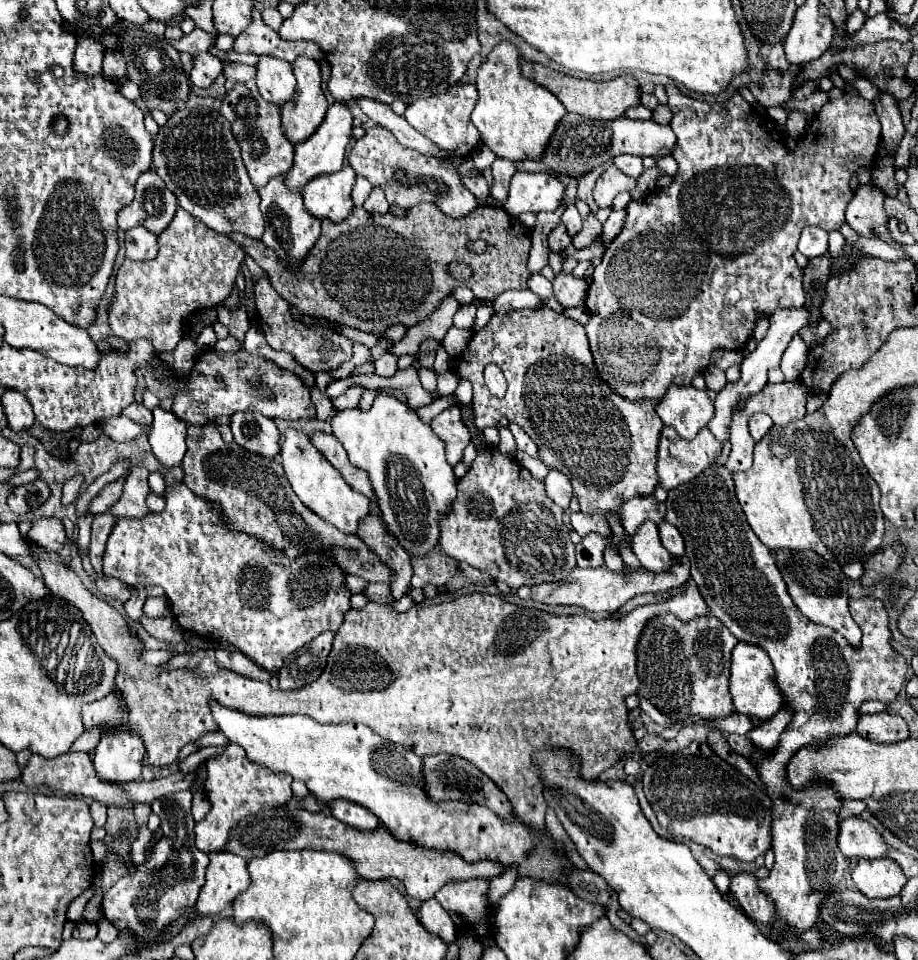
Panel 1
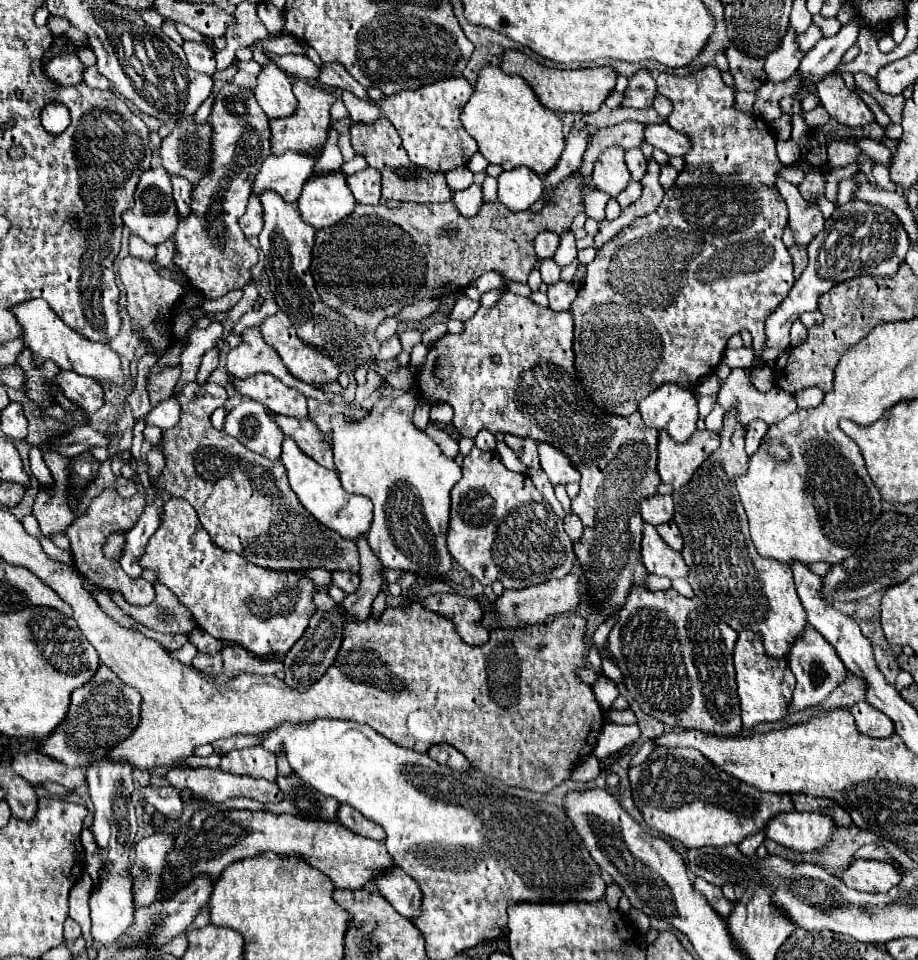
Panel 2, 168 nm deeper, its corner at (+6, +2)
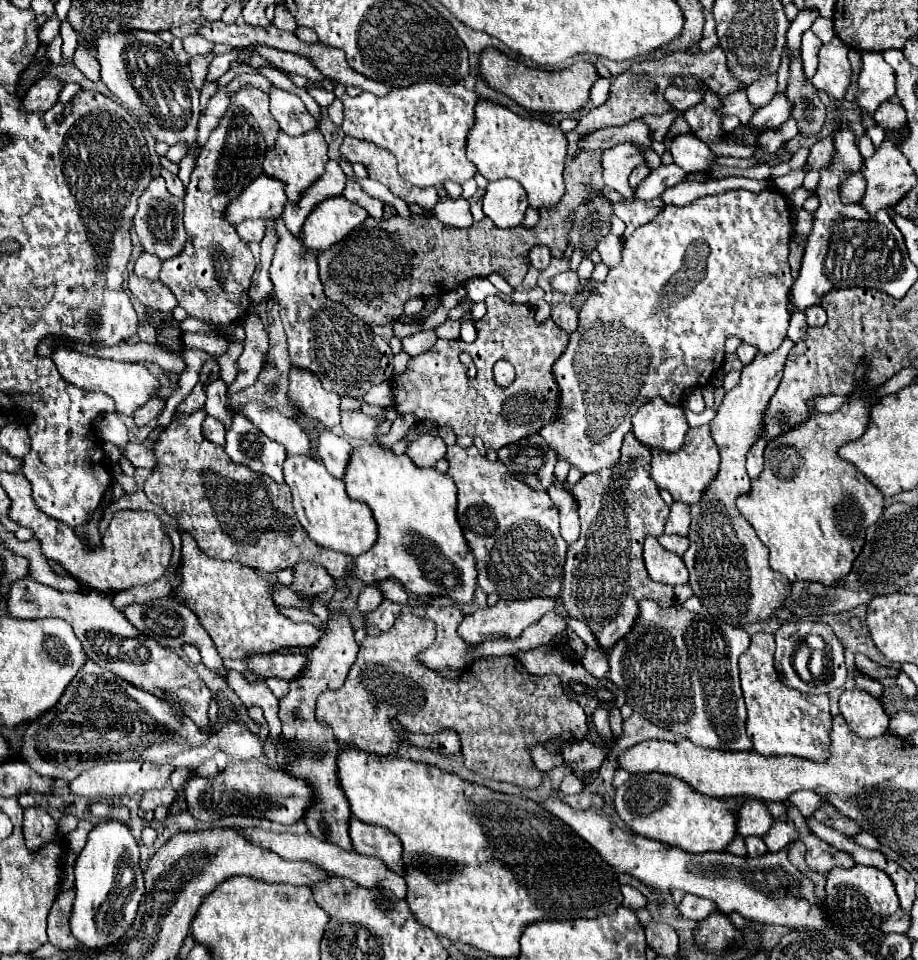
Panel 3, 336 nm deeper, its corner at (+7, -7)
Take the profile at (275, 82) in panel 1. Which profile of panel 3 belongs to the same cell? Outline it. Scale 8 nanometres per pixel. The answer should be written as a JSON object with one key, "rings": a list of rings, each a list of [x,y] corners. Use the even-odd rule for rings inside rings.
{"rings":[[[278,87],[270,89],[270,113],[288,135],[304,135],[318,127],[318,121],[306,111],[302,99]]]}

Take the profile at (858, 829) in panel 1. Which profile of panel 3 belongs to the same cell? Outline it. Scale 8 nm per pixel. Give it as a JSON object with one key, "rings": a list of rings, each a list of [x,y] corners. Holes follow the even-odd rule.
{"rings":[[[752,801],[748,803],[742,811],[740,811],[740,821],[738,821],[738,829],[740,835],[756,835],[756,837],[764,837],[770,827],[774,825],[774,817],[768,811],[768,807],[764,803]]]}

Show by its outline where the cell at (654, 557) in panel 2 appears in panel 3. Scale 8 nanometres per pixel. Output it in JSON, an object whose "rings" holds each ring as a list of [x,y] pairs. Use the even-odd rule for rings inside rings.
{"rings":[[[656,537],[644,541],[644,563],[652,581],[666,585],[684,585],[688,581],[688,569],[680,555],[666,551]]]}

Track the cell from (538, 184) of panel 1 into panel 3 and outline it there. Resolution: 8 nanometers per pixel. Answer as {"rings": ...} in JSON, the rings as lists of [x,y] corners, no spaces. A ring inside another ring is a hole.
{"rings":[[[512,179],[488,183],[482,209],[496,223],[496,227],[518,227],[528,209],[524,187]]]}

